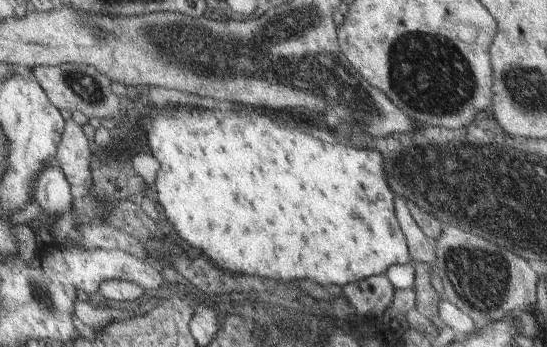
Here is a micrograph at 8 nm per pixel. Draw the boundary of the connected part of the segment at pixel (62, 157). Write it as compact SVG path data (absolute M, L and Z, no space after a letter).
M72 118L68 119L57 159L72 185L82 185L90 190L93 151L90 149L88 141L82 126L78 125Z

